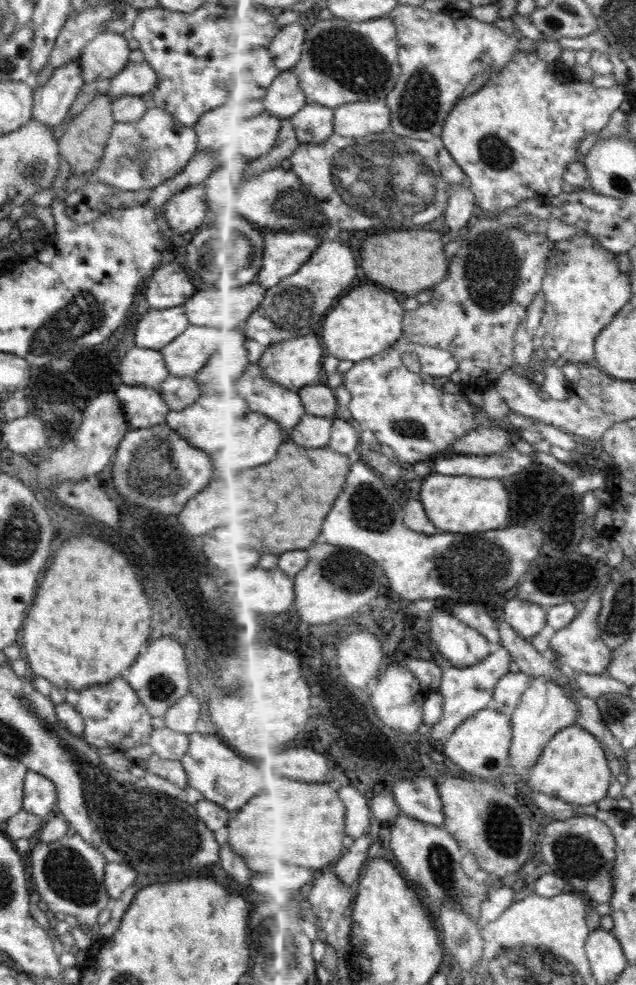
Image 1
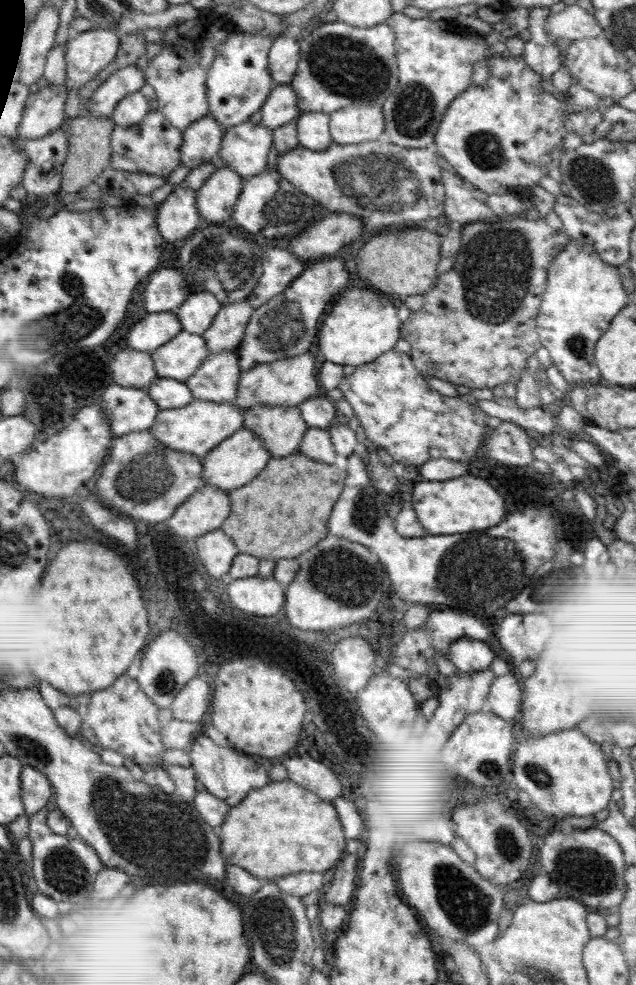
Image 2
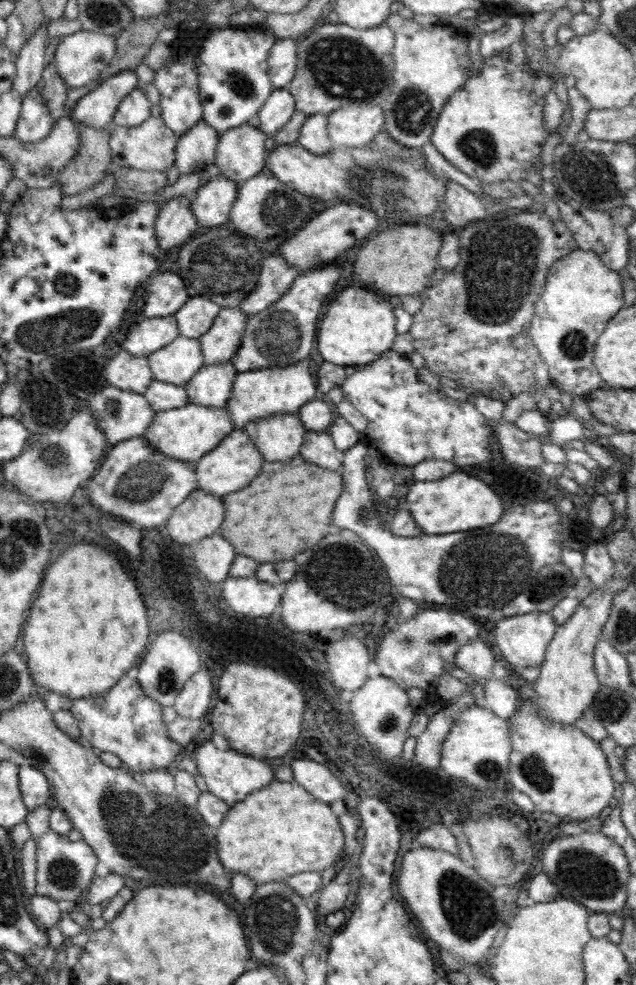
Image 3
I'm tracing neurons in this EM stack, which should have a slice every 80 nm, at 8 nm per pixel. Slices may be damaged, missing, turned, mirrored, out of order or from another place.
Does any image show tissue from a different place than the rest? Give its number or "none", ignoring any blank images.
none

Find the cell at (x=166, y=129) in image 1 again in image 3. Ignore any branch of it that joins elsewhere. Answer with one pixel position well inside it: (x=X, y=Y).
(x=152, y=146)

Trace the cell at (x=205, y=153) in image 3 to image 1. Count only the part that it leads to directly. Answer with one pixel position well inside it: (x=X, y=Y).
(x=215, y=128)

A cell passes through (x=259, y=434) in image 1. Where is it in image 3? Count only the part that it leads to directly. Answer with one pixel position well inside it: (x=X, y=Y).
(x=234, y=462)

